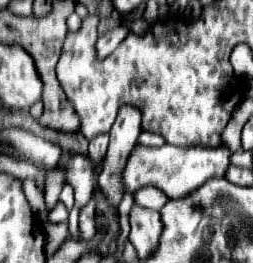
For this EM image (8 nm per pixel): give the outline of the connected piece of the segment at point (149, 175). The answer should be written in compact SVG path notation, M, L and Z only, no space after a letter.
M137 145L131 151L131 155L123 167L121 183L127 193L135 193L141 187L153 185L153 187L159 187L161 191L165 191L169 197L181 199L181 197L189 195L191 191L195 191L207 179L217 177L217 175L223 177L227 165L229 165L229 149L225 145L215 147L215 149L177 147L177 145L163 145L163 147Z

